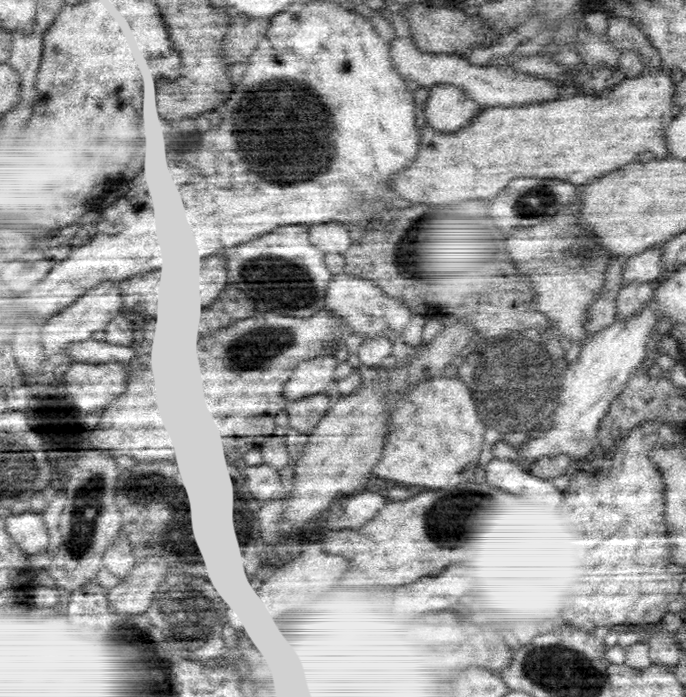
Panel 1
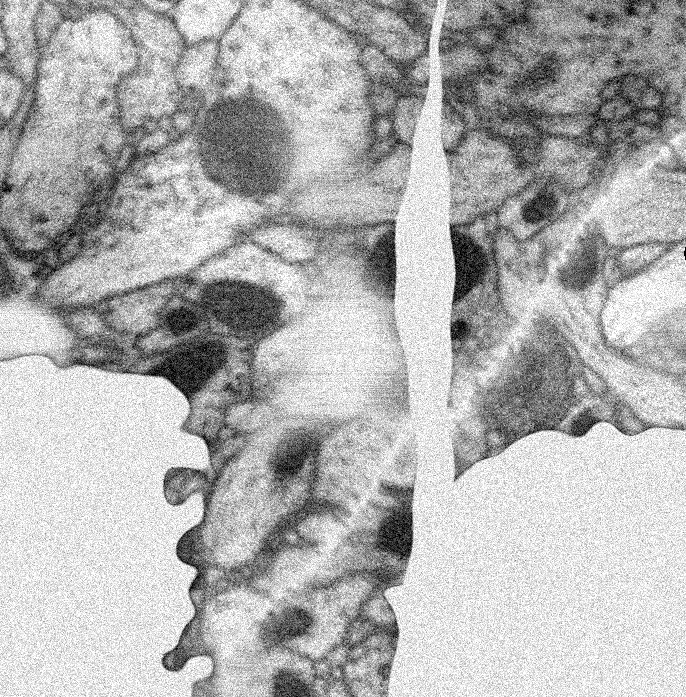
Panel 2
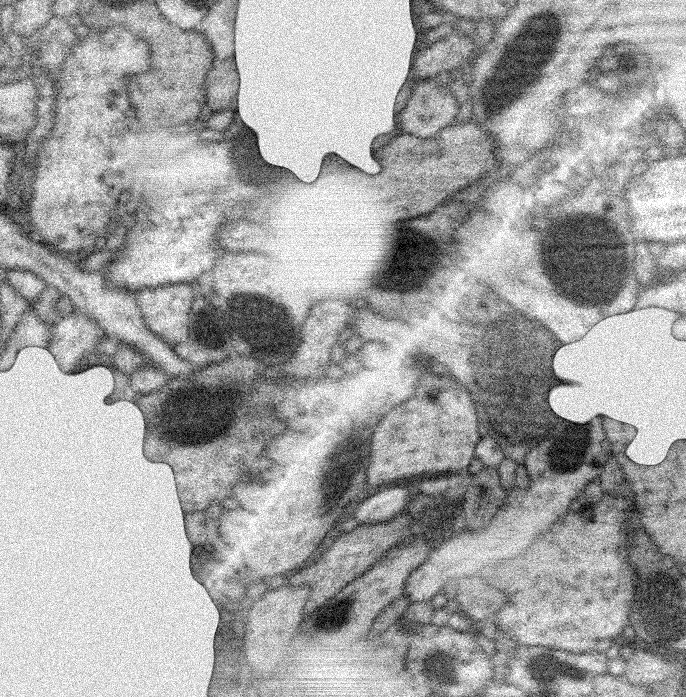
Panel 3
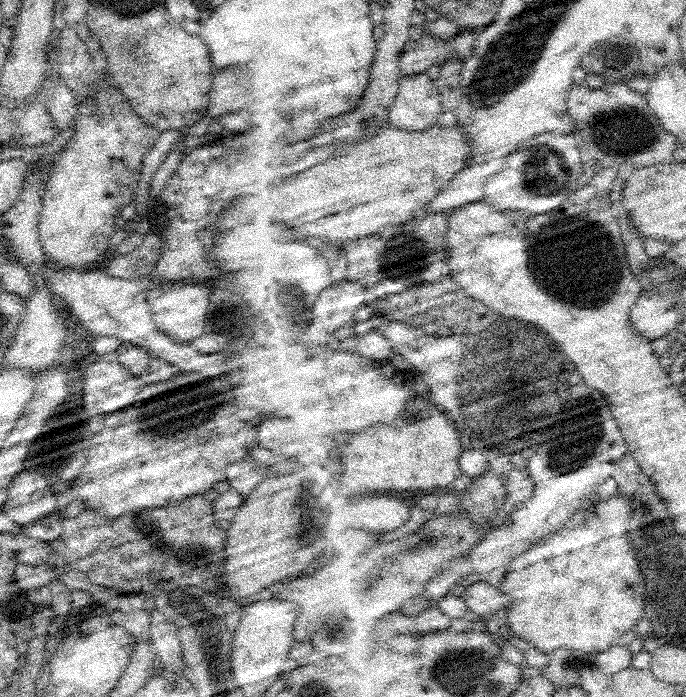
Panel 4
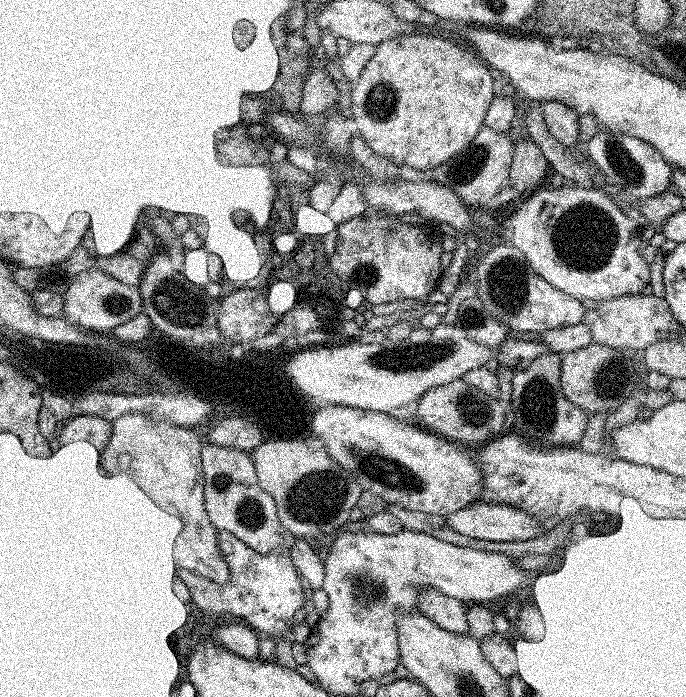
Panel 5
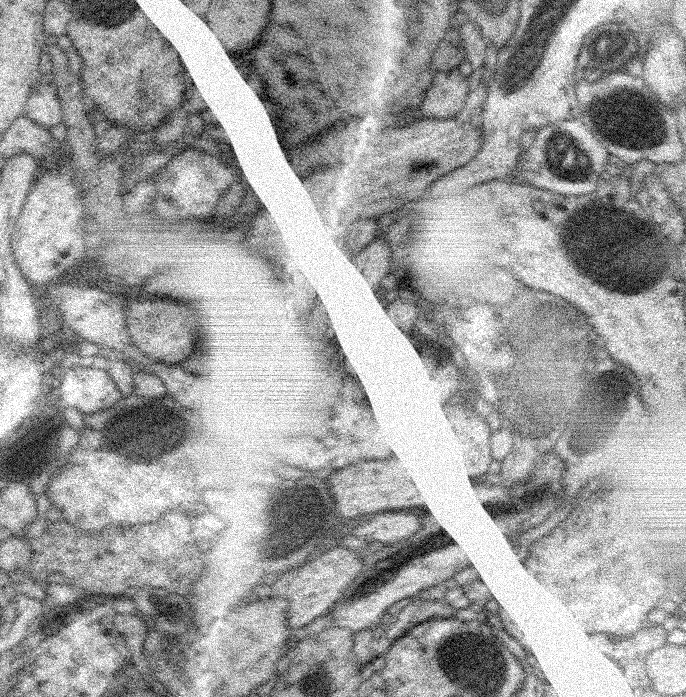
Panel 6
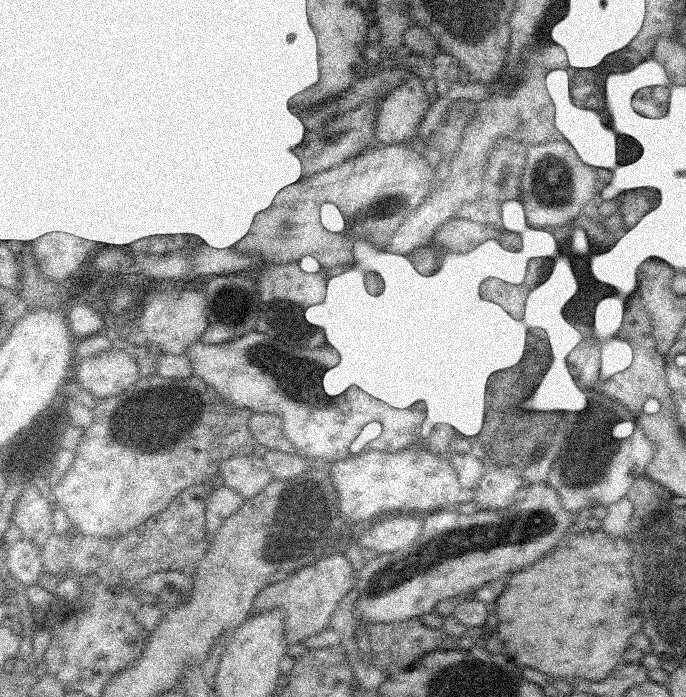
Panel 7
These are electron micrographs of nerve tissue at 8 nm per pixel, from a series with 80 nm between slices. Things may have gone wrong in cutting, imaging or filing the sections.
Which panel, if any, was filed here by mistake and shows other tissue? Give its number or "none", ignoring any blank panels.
5

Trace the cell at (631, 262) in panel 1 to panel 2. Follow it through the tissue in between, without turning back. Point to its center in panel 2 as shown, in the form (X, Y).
(635, 258)

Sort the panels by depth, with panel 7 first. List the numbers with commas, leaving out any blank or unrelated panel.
7, 6, 4, 3, 2, 1

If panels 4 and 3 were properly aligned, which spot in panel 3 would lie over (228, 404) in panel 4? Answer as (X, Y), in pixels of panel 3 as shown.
(228, 424)

